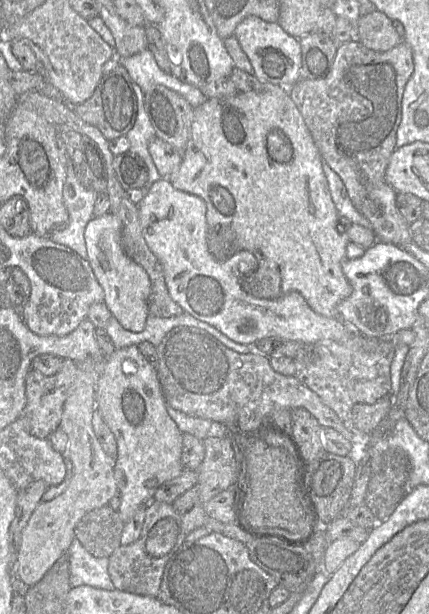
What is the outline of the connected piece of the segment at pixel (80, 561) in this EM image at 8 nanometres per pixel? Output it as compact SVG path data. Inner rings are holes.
M75 534L67 555L72 587L88 585L108 591L116 590L108 571L109 558L97 558L91 555Z

